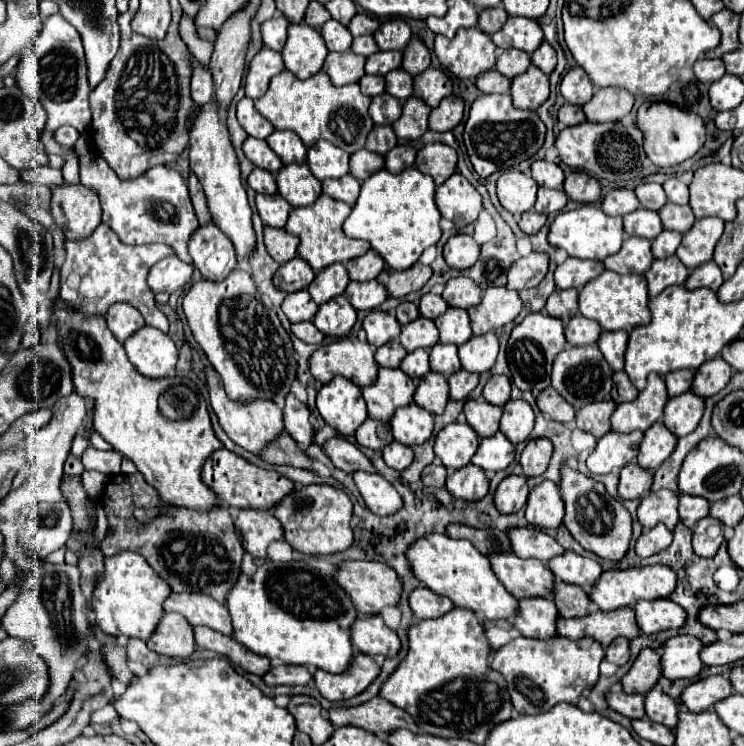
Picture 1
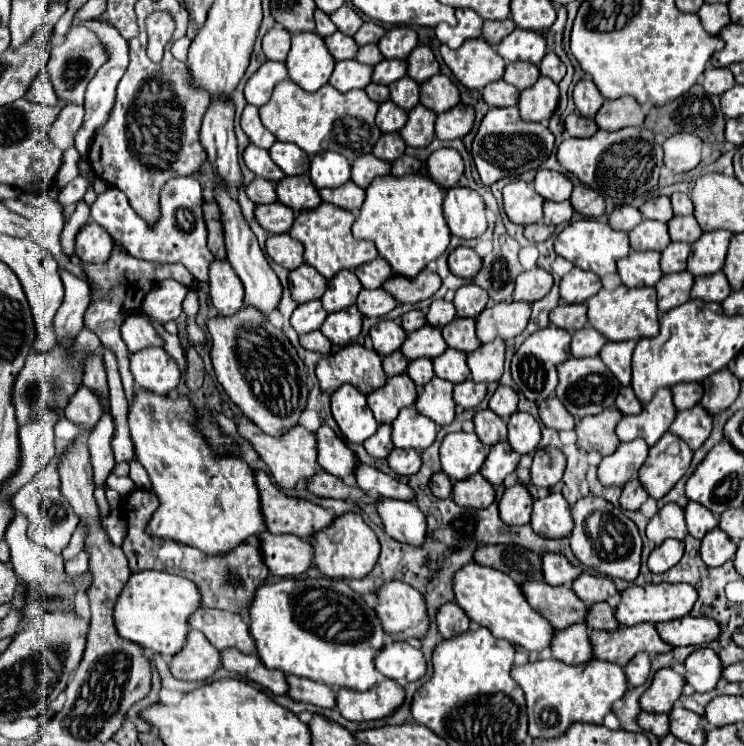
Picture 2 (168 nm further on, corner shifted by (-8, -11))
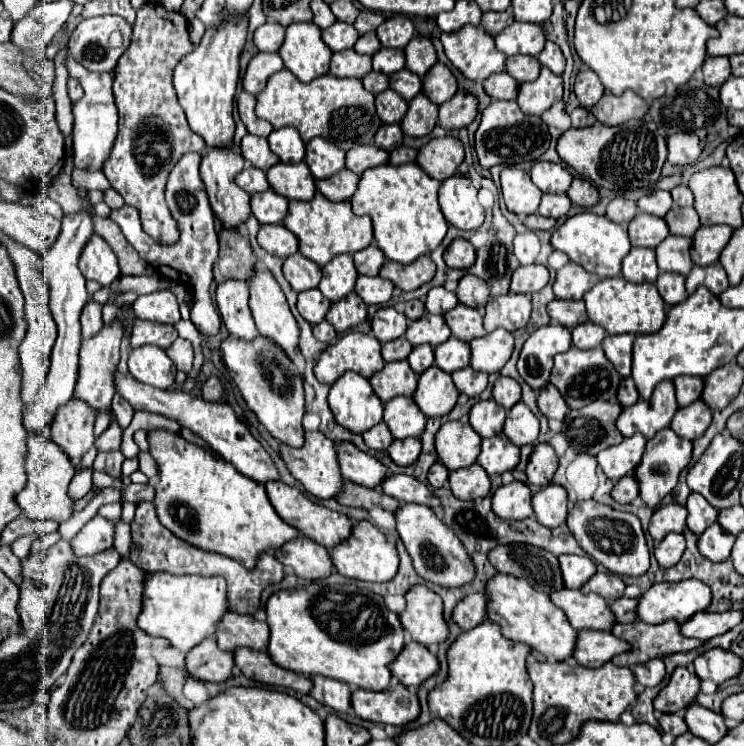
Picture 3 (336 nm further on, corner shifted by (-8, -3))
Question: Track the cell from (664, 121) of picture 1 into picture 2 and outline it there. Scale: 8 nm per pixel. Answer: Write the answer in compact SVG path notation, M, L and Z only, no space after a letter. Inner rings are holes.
M676 134L668 138L664 144L664 166L672 172L688 172L700 164L700 152L702 144L696 140L696 136L688 134Z

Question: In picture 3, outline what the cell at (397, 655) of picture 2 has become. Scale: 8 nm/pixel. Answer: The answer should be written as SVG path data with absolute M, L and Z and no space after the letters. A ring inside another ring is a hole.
M408 642L396 660L388 666L392 676L398 678L404 686L416 688L422 680L432 676L440 666L438 658L420 642Z

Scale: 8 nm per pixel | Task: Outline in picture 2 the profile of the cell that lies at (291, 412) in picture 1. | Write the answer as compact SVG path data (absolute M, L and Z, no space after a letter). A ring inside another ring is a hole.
M322 424L316 432L316 440L318 440L318 460L320 466L338 478L350 476L356 472L356 466L360 464L360 460L356 458L356 454L344 444L344 440L340 440L336 436L334 430L330 430L326 424Z

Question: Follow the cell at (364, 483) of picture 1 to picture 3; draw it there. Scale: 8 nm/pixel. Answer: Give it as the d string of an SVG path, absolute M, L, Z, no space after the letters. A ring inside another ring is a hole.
M402 504L394 512L394 516L396 516L396 530L398 530L408 554L412 556L416 572L424 580L430 580L430 582L446 586L446 588L454 588L454 586L462 586L474 578L474 566L472 566L472 560L468 558L464 546L460 544L456 534L438 520L438 516L434 514L432 508L424 508L420 504Z

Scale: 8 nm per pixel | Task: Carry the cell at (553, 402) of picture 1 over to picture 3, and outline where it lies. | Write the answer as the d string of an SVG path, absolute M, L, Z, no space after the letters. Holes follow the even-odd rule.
M552 384L542 388L538 396L538 408L546 418L564 420L564 416L568 414L568 406L564 404L564 398L560 396L560 392L556 392L556 388L552 388Z

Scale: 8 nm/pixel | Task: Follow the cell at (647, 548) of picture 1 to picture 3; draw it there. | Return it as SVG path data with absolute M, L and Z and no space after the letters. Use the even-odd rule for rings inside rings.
M668 534L662 542L658 542L654 556L662 568L674 566L684 554L684 536L682 534Z

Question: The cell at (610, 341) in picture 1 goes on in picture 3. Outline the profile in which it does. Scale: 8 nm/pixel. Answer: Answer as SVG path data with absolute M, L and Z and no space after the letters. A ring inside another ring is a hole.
M616 334L606 336L602 342L606 358L612 362L612 366L620 372L620 376L630 376L630 364L632 364L632 342L634 334Z

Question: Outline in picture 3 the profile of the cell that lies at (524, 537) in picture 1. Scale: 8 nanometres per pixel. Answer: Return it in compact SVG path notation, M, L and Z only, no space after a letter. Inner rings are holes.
M560 554L560 570L564 576L566 588L580 588L596 572L596 566L590 556L574 556L574 554Z

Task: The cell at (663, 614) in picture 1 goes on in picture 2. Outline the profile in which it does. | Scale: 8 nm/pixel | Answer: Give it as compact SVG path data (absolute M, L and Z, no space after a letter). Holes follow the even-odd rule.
M694 616L674 620L672 624L656 624L656 630L670 646L702 646L720 636L720 624L716 620Z

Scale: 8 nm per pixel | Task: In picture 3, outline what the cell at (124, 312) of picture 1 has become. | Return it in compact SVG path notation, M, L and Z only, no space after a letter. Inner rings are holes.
M140 318L134 320L132 324L132 348L144 346L144 344L154 344L158 348L168 348L174 340L178 338L178 332L174 326L168 324L156 324L156 322L144 322Z

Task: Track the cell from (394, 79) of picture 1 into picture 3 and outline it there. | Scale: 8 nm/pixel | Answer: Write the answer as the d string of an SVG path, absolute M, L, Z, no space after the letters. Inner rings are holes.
M402 68L390 74L390 88L396 90L404 100L410 102L422 90L422 80L414 72L408 72L408 68Z

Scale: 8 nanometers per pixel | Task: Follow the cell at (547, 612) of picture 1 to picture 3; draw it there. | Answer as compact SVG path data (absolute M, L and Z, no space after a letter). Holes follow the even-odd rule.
M588 628L578 632L576 638L576 652L572 654L580 666L586 668L598 668L612 660L612 656L626 652L630 646L612 636L610 632L592 632Z

